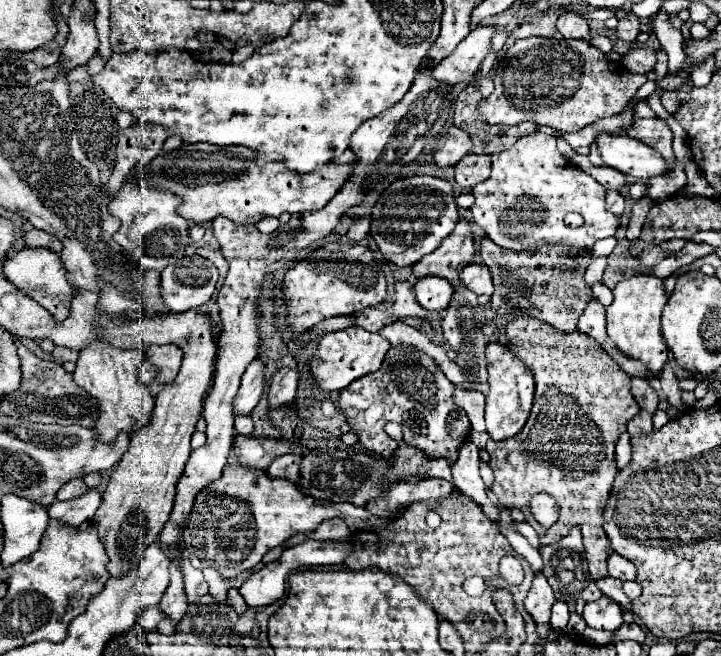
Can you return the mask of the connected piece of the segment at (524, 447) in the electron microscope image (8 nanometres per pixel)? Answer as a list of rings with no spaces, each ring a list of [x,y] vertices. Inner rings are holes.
[[[514,316],[506,322],[504,334],[506,334],[506,346],[522,362],[526,362],[526,366],[534,372],[536,398],[534,398],[534,408],[530,412],[530,420],[526,422],[522,432],[518,432],[518,436],[510,440],[502,440],[502,442],[490,440],[486,444],[486,450],[490,454],[490,468],[494,470],[492,492],[496,494],[496,498],[500,500],[504,508],[516,506],[518,510],[524,512],[526,522],[538,532],[540,544],[560,542],[574,526],[580,526],[590,576],[592,580],[604,578],[608,576],[606,560],[612,548],[610,548],[606,532],[602,530],[602,512],[612,488],[614,476],[618,472],[618,466],[614,460],[614,446],[618,436],[626,432],[626,422],[640,412],[636,400],[630,394],[630,376],[626,376],[618,368],[618,364],[610,360],[610,356],[606,356],[602,348],[598,348],[594,338],[582,332],[562,334],[562,332],[554,332],[550,324],[538,318]],[[538,492],[546,492],[554,496],[560,504],[560,518],[550,528],[542,528],[528,510],[530,498]]]

